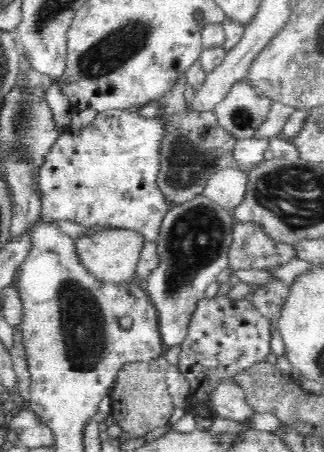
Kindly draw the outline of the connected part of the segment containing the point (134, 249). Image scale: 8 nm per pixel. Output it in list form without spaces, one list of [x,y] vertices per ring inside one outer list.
[[[105,228],[91,237],[84,235],[76,238],[75,246],[80,262],[96,276],[96,279],[120,282],[134,279],[140,253],[146,241],[144,234],[134,229]]]

